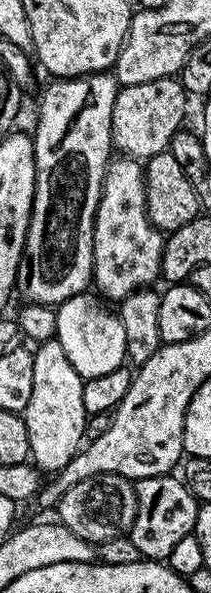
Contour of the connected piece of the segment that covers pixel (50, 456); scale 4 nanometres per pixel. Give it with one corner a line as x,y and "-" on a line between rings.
56,340
43,342
33,351
32,396
28,400
24,417
30,441
30,458
39,471
57,472
70,463
83,449
86,419
83,377
72,368
64,348

